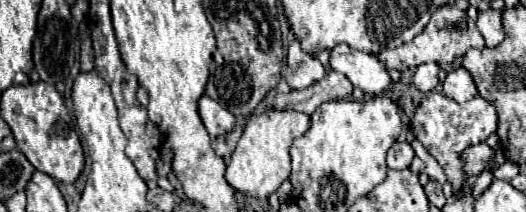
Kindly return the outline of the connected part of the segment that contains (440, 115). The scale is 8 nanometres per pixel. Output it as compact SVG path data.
M427 92L421 106L415 110L415 118L413 118L415 138L443 166L443 170L447 174L447 180L457 194L461 192L463 178L465 178L463 176L463 166L461 166L461 160L459 160L461 150L471 146L471 144L485 142L487 136L495 130L497 130L495 106L491 106L491 102L487 102L481 96L475 96L465 104L457 104L453 98L447 98L439 92Z

